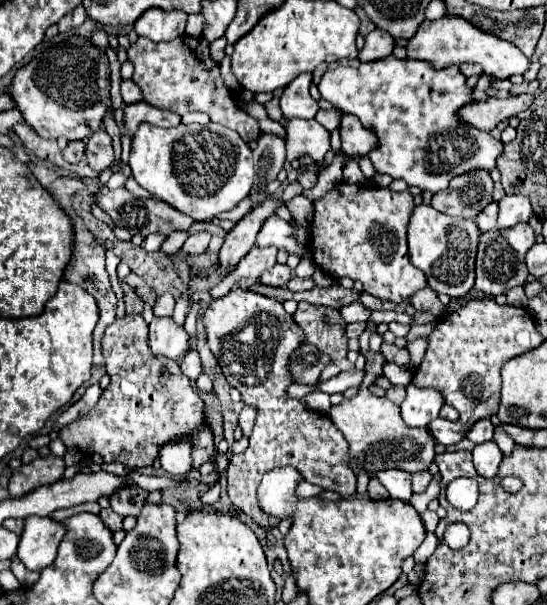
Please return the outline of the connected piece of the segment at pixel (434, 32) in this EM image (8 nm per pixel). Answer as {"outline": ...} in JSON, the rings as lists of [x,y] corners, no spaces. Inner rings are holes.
{"outline":[[[442,16],[440,20],[434,20],[434,22],[424,20],[420,24],[420,30],[416,30],[416,34],[408,40],[406,56],[414,60],[430,62],[432,68],[436,70],[440,70],[442,66],[452,66],[452,64],[462,64],[462,62],[480,64],[486,74],[500,78],[500,80],[510,78],[512,74],[524,74],[530,66],[530,60],[524,54],[520,54],[520,50],[516,50],[512,42],[490,36],[482,32],[480,28],[472,26],[464,18],[448,18],[448,16]]]}

